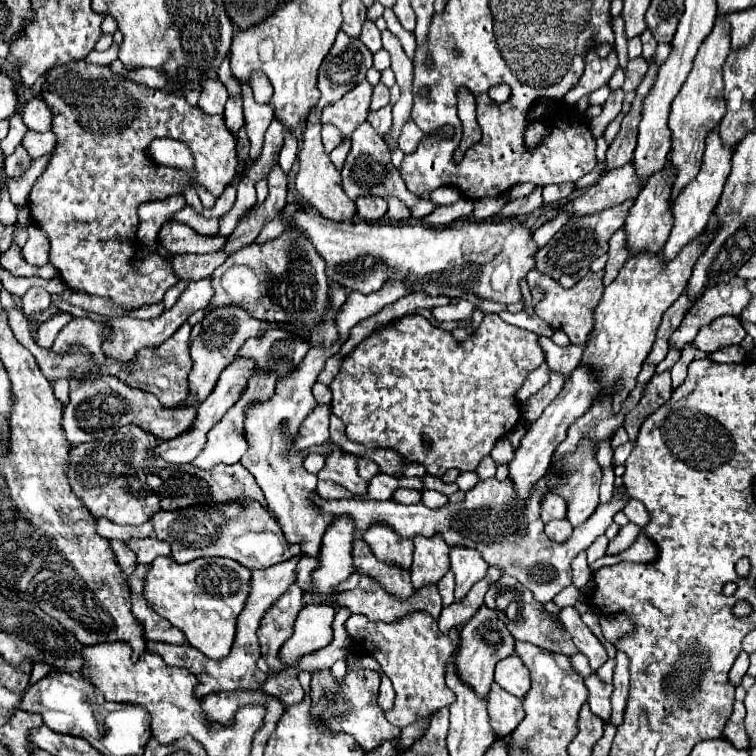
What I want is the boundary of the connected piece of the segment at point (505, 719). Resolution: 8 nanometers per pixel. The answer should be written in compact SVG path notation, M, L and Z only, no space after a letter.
M492 684L490 696L488 696L488 716L490 716L490 726L494 734L498 738L506 738L516 730L516 726L524 718L522 700L502 690L498 684Z

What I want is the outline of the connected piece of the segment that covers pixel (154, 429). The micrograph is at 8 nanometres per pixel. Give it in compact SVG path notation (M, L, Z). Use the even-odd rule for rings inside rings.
M102 376L96 380L86 380L86 382L76 382L70 380L70 404L64 410L64 432L66 438L76 446L82 442L90 442L92 434L98 430L118 430L128 424L136 424L142 430L154 434L158 440L170 440L178 438L178 434L184 434L190 430L196 418L196 408L174 408L166 410L154 398L154 394L142 392L142 390L132 390L120 380L112 376Z

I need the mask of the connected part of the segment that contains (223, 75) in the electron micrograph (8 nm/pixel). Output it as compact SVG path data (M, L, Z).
M228 58L222 60L222 64L218 68L218 78L228 88L230 96L240 96L240 82L232 76L232 72L230 72L230 60Z

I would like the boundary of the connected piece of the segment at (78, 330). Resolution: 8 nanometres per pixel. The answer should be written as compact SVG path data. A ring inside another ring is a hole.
M72 318L56 336L52 350L56 354L66 354L70 350L70 346L84 346L92 360L96 364L106 362L106 356L102 352L102 334L106 330L102 330L104 326L100 326L98 322L92 322L90 318Z

